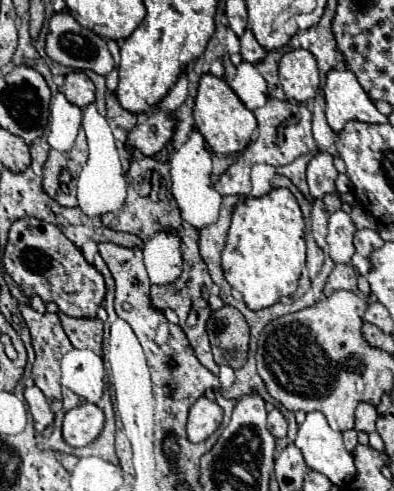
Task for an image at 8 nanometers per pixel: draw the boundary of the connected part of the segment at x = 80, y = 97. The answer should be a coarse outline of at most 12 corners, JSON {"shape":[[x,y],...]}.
{"shape":[[84,72],[64,78],[68,102],[84,108],[94,102],[94,84]]}

